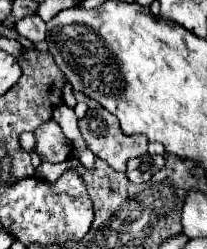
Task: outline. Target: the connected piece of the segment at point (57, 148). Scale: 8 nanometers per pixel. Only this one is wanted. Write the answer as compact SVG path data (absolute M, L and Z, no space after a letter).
M50 118L48 122L44 122L36 132L36 152L40 154L40 158L44 158L46 162L52 162L52 164L60 164L60 162L66 162L70 152L72 152L72 146L70 146L70 140L64 136L60 124Z

